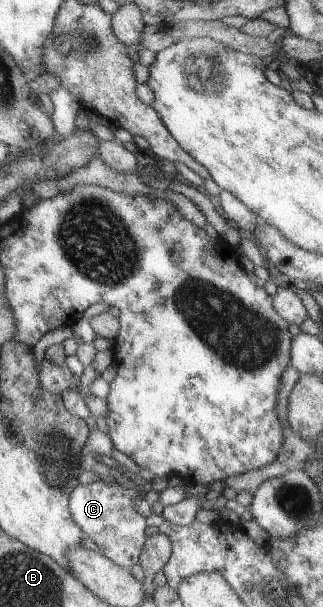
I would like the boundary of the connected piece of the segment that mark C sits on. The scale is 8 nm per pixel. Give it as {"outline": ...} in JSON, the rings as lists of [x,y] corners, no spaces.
{"outline":[[[94,480],[87,485],[77,485],[69,495],[68,507],[71,519],[79,525],[85,536],[97,545],[97,552],[107,557],[115,565],[123,569],[131,569],[138,563],[139,555],[145,545],[145,518],[131,507],[131,499],[135,492],[122,484],[105,484]]]}

